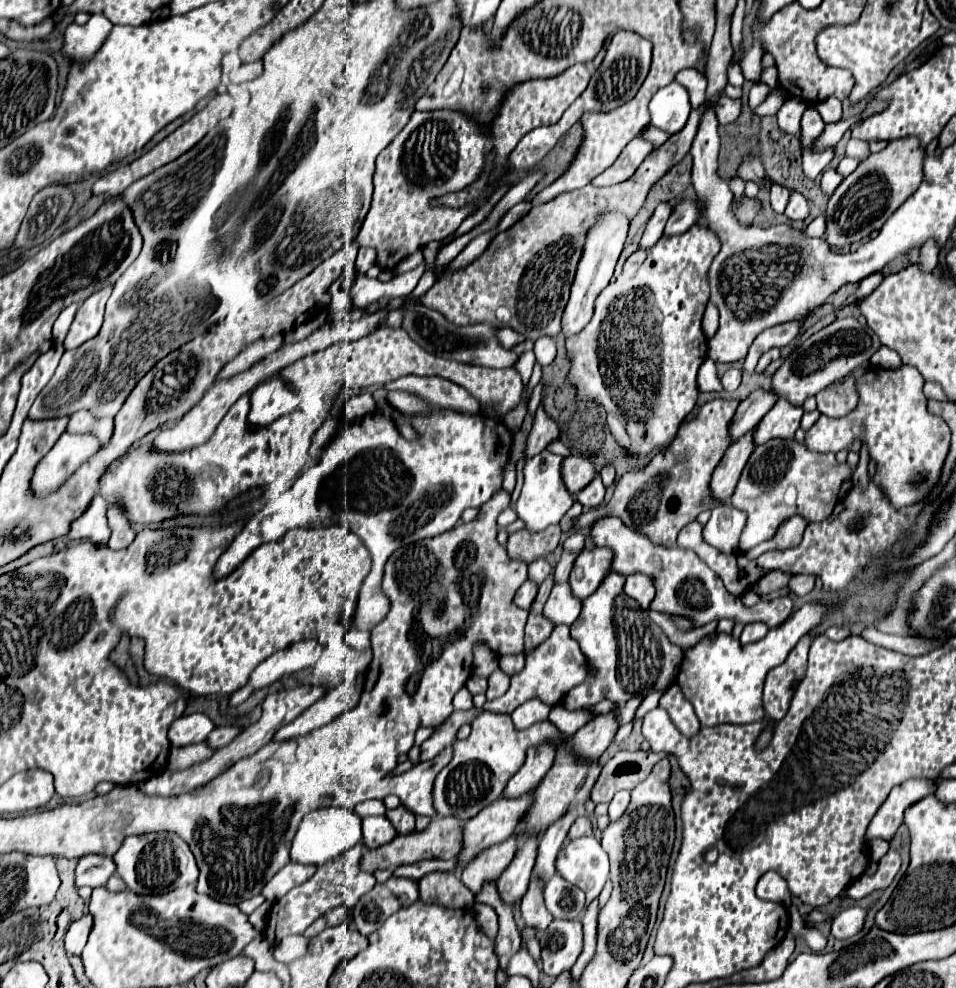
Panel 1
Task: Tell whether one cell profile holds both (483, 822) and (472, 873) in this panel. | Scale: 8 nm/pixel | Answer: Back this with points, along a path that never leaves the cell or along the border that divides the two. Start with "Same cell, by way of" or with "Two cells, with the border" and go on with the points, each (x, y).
Two cells, with the border (459, 873), (482, 849), (490, 847), (490, 845), (496, 845), (496, 843), (503, 843), (514, 834)

